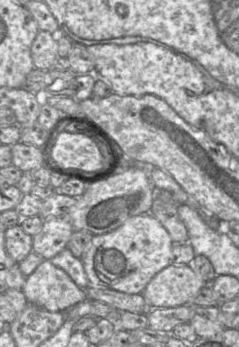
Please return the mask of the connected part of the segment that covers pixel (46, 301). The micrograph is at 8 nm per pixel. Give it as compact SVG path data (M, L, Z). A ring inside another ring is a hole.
M44 260L35 271L26 278L22 288L27 301L50 312L62 312L87 299L85 289L81 289L63 269Z

